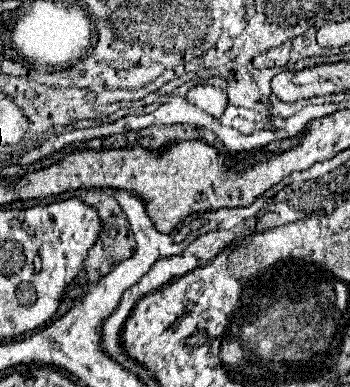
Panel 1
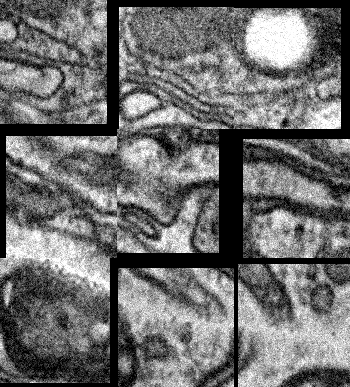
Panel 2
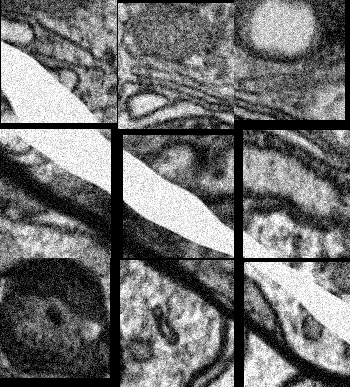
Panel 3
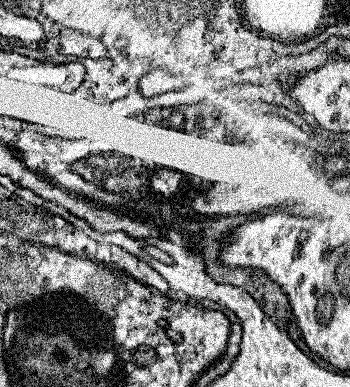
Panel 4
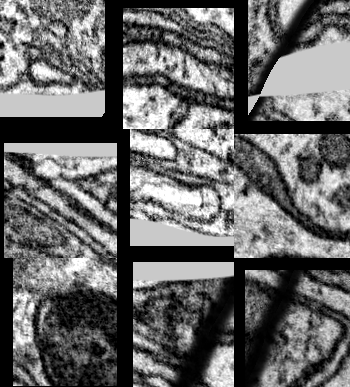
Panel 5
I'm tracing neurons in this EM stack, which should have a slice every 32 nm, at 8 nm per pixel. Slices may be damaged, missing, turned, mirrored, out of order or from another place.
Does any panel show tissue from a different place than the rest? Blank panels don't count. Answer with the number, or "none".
none

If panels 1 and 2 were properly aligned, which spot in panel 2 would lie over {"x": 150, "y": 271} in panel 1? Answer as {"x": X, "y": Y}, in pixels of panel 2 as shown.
{"x": 194, "y": 279}

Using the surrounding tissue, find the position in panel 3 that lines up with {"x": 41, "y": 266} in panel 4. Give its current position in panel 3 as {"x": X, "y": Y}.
{"x": 33, "y": 245}

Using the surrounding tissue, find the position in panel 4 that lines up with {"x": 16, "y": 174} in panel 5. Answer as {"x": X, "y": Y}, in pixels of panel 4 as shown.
{"x": 0, "y": 165}

